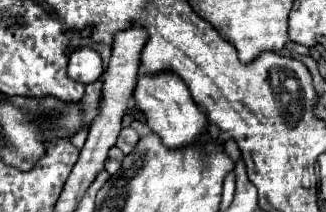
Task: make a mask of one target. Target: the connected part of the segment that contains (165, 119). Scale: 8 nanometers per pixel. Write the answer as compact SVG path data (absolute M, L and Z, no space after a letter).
M157 73L157 77L141 75L133 99L135 99L135 109L133 109L135 117L137 119L145 117L145 125L151 131L155 131L167 147L173 149L173 147L189 145L197 141L201 135L205 135L207 119L205 115L201 115L187 85L181 81L181 77L177 77L177 73Z

